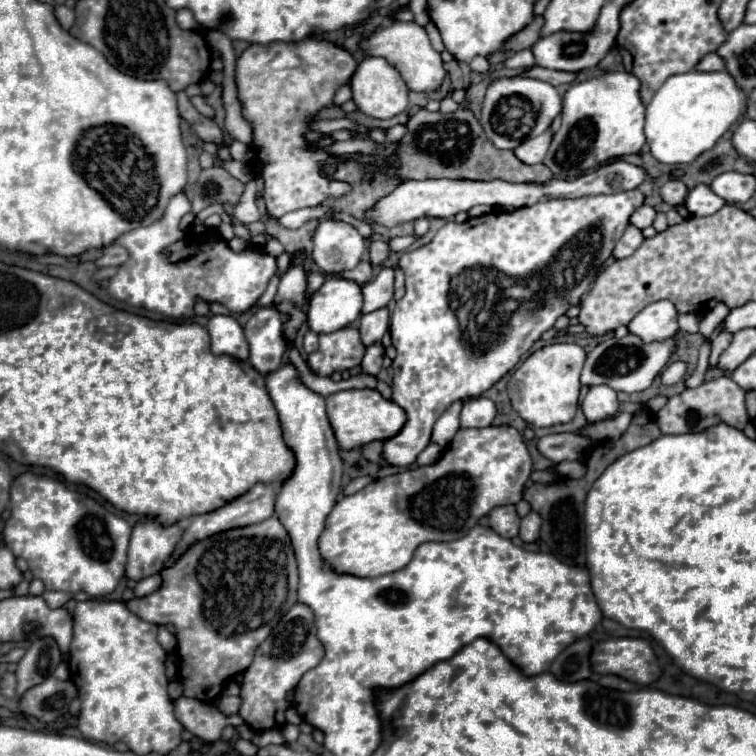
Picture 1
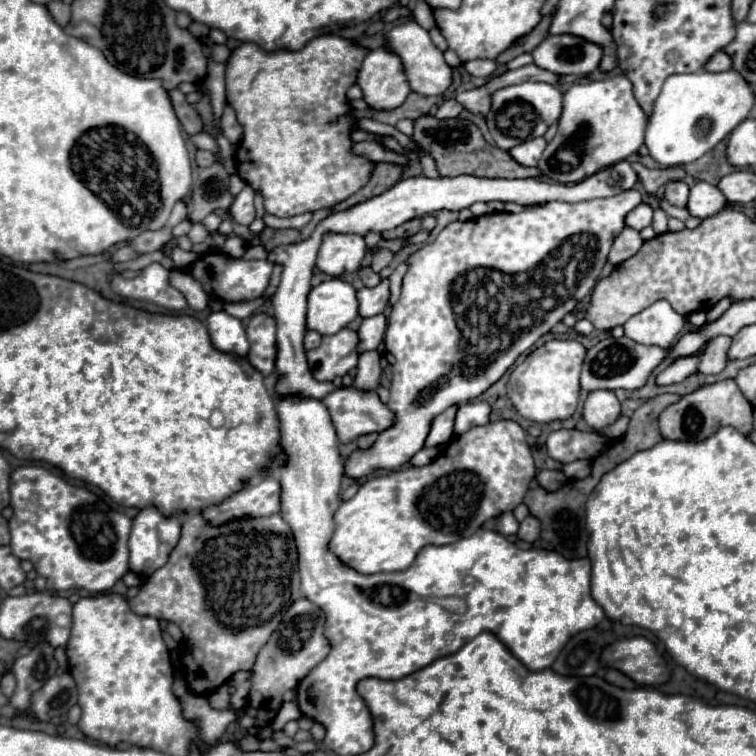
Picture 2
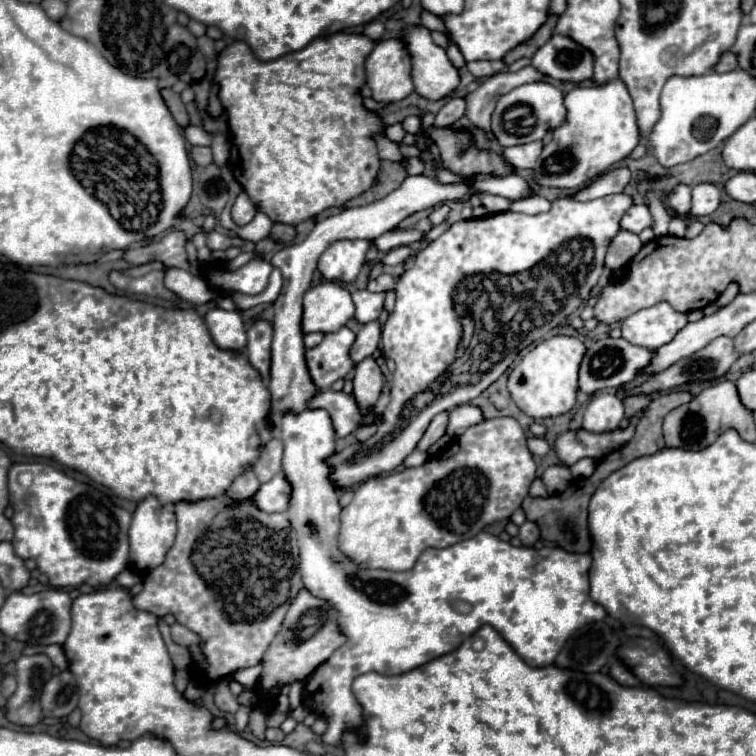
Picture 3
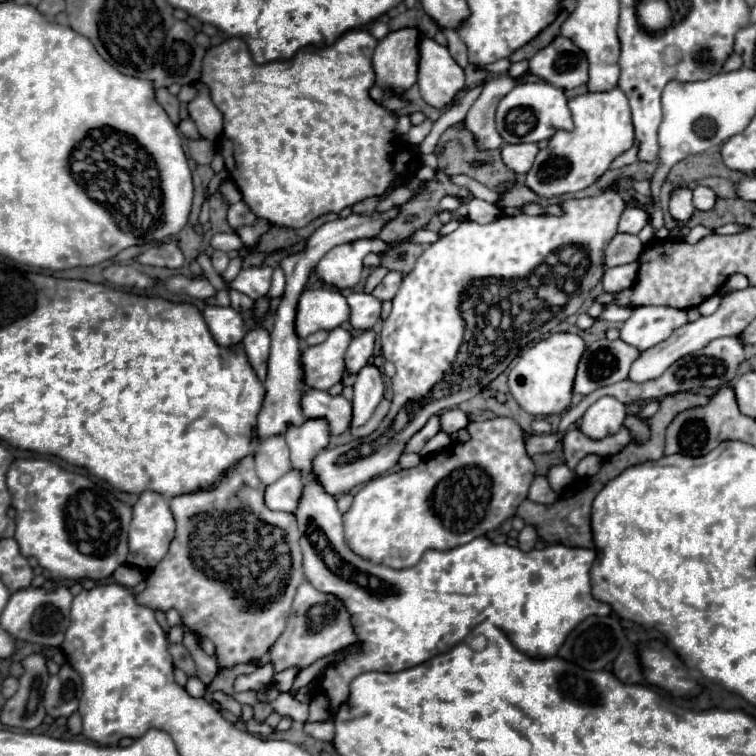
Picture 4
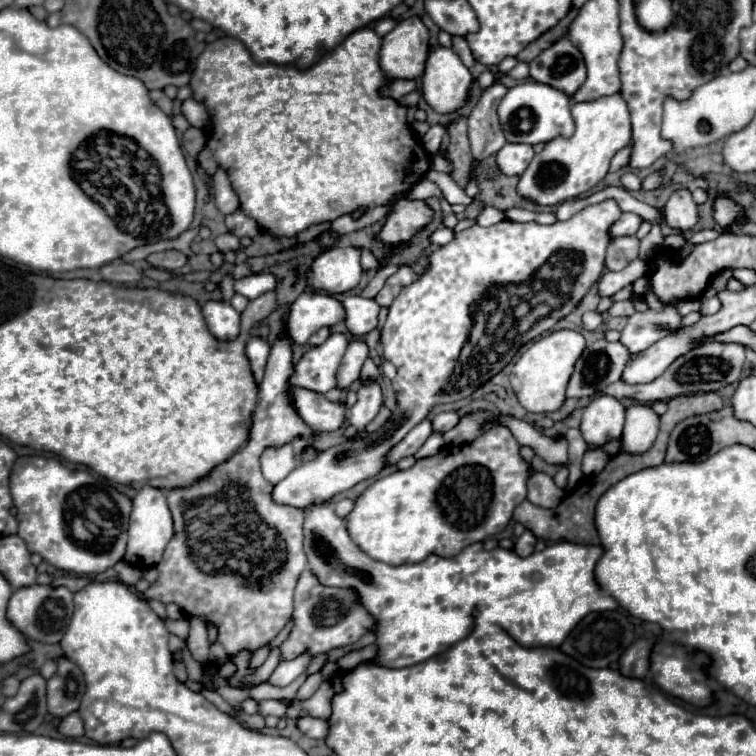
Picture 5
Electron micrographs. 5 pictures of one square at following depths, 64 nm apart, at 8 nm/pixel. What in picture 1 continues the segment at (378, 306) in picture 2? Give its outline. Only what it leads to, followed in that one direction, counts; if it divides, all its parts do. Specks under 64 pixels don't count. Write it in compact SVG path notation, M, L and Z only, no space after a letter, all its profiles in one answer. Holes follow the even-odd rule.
M384 268L374 280L362 286L362 296L364 296L362 314L370 314L374 310L386 308L388 302L392 300L392 292L394 292L394 270Z

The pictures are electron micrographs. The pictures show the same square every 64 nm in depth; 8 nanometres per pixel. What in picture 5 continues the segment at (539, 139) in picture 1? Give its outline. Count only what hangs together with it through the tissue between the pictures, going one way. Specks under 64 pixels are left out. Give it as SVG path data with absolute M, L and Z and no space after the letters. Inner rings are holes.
M506 142L496 154L496 162L498 162L498 168L500 168L502 174L520 176L522 170L526 170L526 166L530 164L532 156L534 156L532 146Z

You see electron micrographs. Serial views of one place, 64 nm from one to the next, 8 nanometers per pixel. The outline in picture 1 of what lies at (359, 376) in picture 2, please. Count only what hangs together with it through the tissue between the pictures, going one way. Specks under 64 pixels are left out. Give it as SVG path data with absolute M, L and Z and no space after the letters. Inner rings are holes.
M374 344L366 350L364 358L362 358L362 372L368 376L378 376L380 368L382 368L382 356L384 356L384 348L382 344Z

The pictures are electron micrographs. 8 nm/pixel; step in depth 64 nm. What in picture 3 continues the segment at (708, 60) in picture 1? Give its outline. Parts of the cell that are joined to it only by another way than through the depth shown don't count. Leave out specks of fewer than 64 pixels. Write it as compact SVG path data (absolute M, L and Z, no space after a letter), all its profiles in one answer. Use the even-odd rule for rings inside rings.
M726 52L722 54L718 66L714 68L716 72L730 72L730 70L736 70L738 68L738 58L732 54L732 52Z

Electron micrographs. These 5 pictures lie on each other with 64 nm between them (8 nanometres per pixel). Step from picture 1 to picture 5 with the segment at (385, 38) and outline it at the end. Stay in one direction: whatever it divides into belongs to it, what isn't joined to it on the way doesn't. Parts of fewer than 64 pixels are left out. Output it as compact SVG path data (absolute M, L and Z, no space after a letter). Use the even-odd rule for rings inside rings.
M432 48L422 76L422 94L440 114L452 114L468 104L474 84L472 72L452 48Z

